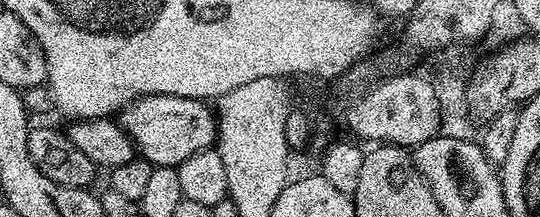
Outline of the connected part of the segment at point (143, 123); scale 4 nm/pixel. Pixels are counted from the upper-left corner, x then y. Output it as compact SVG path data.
M151 94L124 107L118 121L136 146L139 157L157 166L181 166L194 152L209 149L216 140L216 116L207 101L186 96Z

